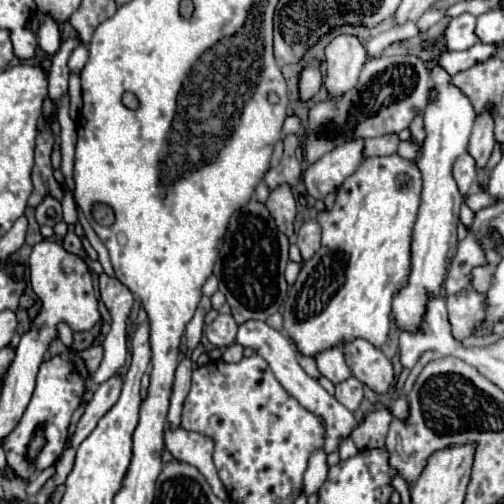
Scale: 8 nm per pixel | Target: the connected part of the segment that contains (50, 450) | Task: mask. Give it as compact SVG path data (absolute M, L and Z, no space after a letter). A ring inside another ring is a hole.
M55 356L55 358L41 364L41 372L37 374L37 386L35 386L35 392L33 392L33 398L31 398L31 404L29 404L27 412L23 414L23 418L19 420L15 430L9 436L3 438L3 450L5 450L5 456L7 456L7 464L21 478L29 478L35 470L45 470L47 466L55 464L55 460L63 452L63 446L65 446L65 440L67 440L67 428L69 428L71 414L81 404L83 392L85 392L83 378L73 370L71 362L67 362L65 358ZM39 426L45 428L47 444L41 450L41 454L37 456L37 460L29 462L27 456L25 456L27 454L27 444L29 444L35 428L39 428Z

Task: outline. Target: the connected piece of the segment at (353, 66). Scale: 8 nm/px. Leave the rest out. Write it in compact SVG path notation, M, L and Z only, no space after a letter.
M339 36L325 48L327 72L323 86L333 100L339 100L347 90L355 88L365 60L365 48L355 36Z

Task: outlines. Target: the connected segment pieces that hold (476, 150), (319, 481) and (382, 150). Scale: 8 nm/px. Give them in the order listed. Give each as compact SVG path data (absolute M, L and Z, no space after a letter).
M487 108L481 114L477 114L473 132L471 132L471 140L469 140L469 148L467 148L477 162L477 168L483 168L487 164L493 144L495 144L493 116L491 116L491 108Z
M315 450L309 458L309 468L305 472L305 488L303 494L309 496L313 492L317 492L323 486L323 480L327 478L327 464L325 464L325 452L323 450Z
M397 134L367 138L363 156L389 156L389 154L397 152L397 146L399 146L399 136Z

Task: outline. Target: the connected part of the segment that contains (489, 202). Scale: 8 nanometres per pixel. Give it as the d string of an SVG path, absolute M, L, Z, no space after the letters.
M477 192L477 194L471 194L471 196L467 198L467 206L469 206L473 212L477 212L477 210L481 210L481 208L485 208L485 206L493 206L493 204L497 204L497 198L491 196L489 192Z

